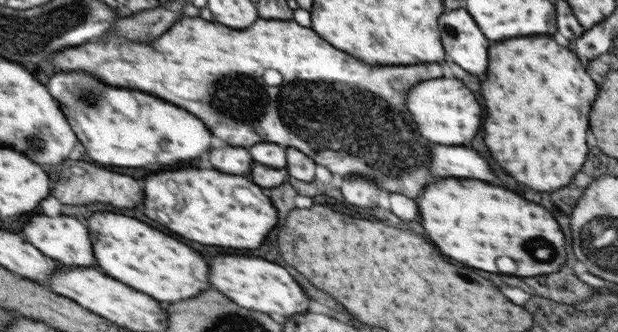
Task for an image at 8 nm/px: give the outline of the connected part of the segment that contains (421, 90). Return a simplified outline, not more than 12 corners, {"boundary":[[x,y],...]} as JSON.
{"boundary":[[454,78],[408,90],[416,132],[458,146],[478,132],[482,110]]}

